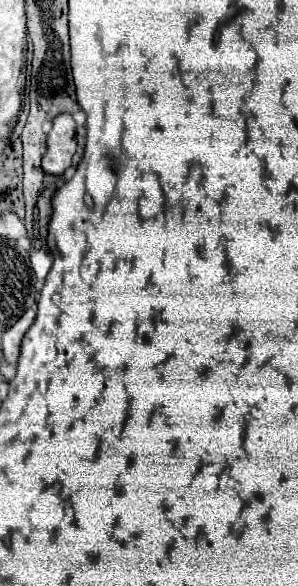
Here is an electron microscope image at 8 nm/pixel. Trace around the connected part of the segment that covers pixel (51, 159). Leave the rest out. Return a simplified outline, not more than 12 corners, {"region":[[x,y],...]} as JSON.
{"region":[[59,114],[47,134],[41,168],[63,174],[77,150],[71,114]]}

